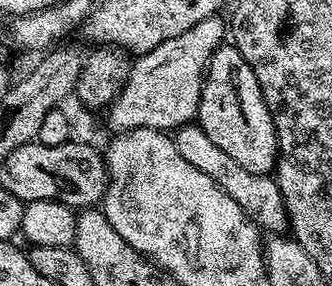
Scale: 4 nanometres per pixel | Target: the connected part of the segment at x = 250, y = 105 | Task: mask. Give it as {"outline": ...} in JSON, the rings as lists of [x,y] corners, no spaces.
{"outline":[[[232,45],[218,47],[210,58],[210,64],[206,66],[206,80],[202,83],[196,123],[204,129],[212,145],[220,145],[228,157],[236,160],[236,165],[248,169],[253,175],[270,175],[275,170],[278,161],[278,134],[270,110],[262,96],[256,73],[252,73],[252,65],[248,65],[242,53]]]}

